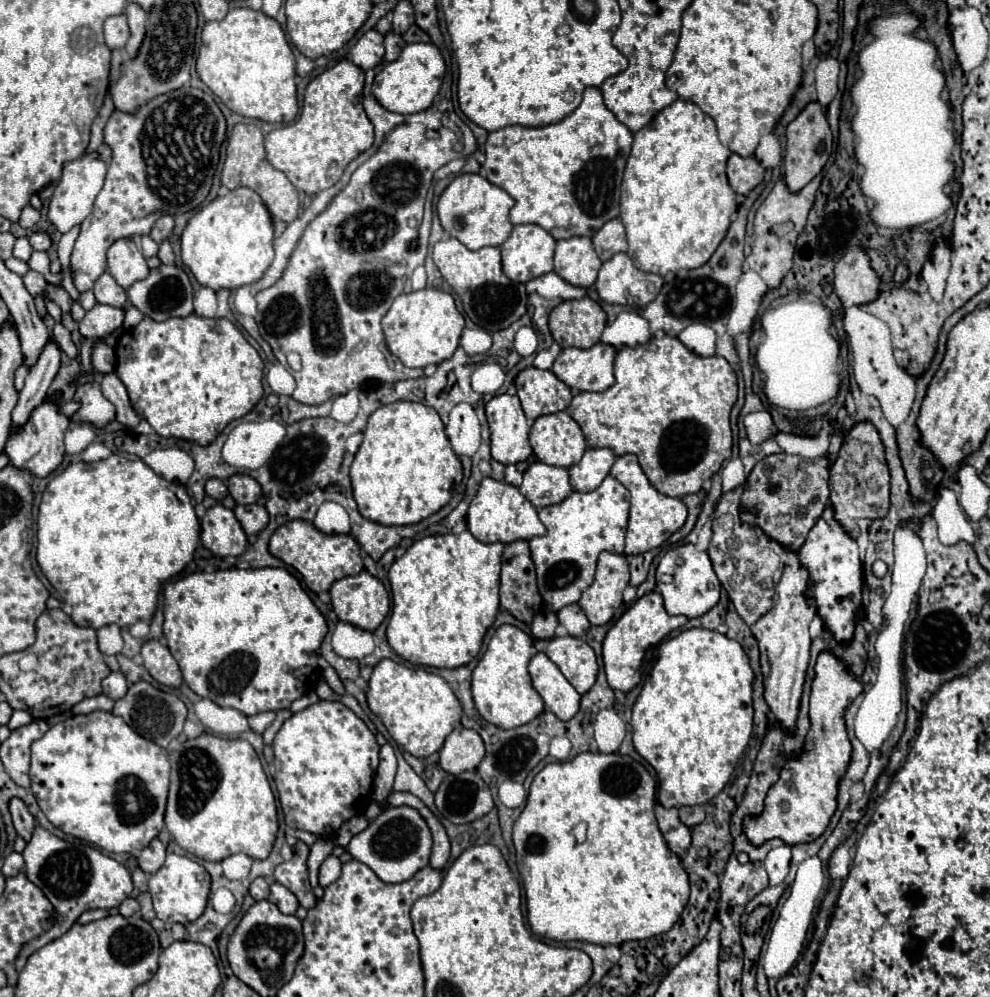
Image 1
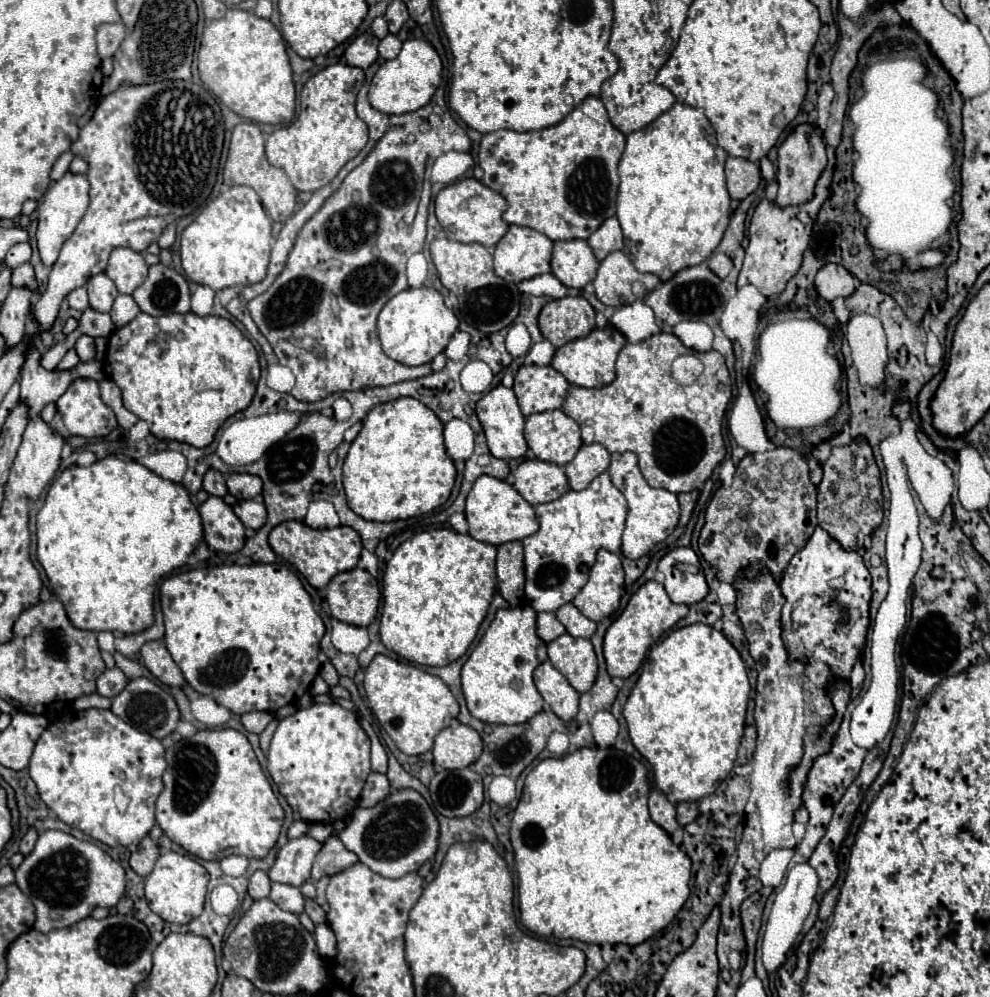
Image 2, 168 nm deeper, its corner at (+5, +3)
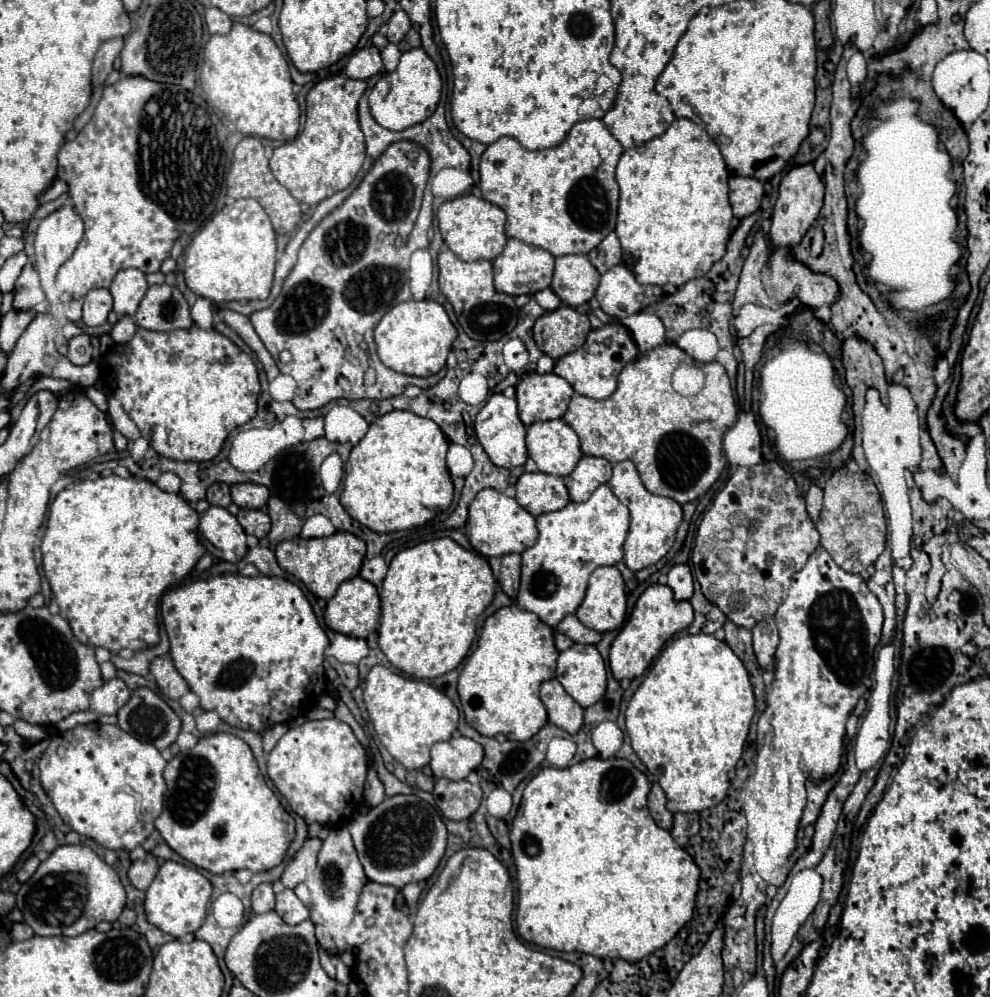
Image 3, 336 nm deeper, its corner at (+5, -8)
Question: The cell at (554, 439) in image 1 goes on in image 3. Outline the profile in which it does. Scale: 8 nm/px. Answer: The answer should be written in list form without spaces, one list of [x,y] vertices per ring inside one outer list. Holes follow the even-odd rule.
[[[562,419],[532,423],[526,435],[528,455],[542,473],[566,477],[582,457],[580,439]]]

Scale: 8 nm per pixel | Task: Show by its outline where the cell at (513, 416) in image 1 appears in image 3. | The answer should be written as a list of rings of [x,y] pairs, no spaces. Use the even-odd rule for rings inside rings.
[[[502,393],[492,394],[490,399],[486,401],[486,405],[482,407],[482,411],[476,415],[474,434],[494,465],[512,469],[512,467],[520,467],[526,463],[526,459],[528,459],[526,441],[524,441],[526,425],[518,417],[516,399],[508,399]]]

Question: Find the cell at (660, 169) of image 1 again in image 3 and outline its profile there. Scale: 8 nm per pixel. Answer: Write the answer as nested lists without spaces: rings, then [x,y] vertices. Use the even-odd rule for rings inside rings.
[[[674,119],[672,125],[656,139],[622,153],[616,167],[620,187],[620,205],[616,235],[620,239],[624,265],[636,275],[640,285],[684,285],[690,279],[702,277],[726,253],[730,239],[732,207],[728,203],[730,171],[714,139],[690,119]]]

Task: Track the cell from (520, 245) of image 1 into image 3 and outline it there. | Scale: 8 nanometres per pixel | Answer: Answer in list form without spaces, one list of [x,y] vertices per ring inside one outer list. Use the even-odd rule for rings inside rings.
[[[508,239],[508,245],[504,251],[494,259],[494,287],[500,293],[506,295],[534,295],[536,291],[542,291],[550,287],[554,275],[554,257],[540,247],[526,245],[518,239]]]

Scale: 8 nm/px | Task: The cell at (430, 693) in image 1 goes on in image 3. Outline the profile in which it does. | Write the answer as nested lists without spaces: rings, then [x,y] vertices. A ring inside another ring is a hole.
[[[382,665],[370,669],[364,681],[363,700],[378,739],[408,771],[426,767],[430,747],[438,741],[448,741],[458,725],[458,709],[442,691]]]

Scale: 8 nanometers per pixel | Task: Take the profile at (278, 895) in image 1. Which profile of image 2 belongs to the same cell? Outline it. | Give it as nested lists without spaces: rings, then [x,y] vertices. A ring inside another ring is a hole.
[[[272,884],[270,890],[270,900],[276,902],[280,908],[292,912],[292,914],[300,914],[304,912],[304,896],[300,892],[300,888],[294,888],[290,884]]]

